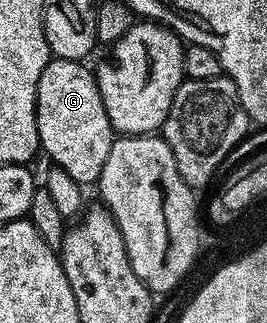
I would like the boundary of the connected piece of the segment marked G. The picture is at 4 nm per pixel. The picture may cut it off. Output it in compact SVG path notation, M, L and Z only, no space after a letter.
M52 59L48 61L45 71L41 75L39 80L39 86L37 87L37 95L35 96L35 126L39 132L39 143L42 152L48 153L52 158L50 159L54 164L60 165L75 182L85 185L85 183L91 181L91 183L98 182L99 177L102 175L102 169L105 167L105 161L109 158L109 151L111 143L113 140L113 126L110 119L107 117L107 112L105 111L105 103L101 99L101 91L99 90L99 82L97 80L96 74L91 73L85 67L86 64L82 60L80 61L67 61Z

